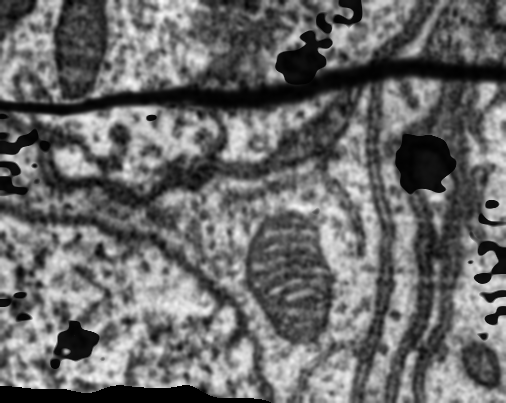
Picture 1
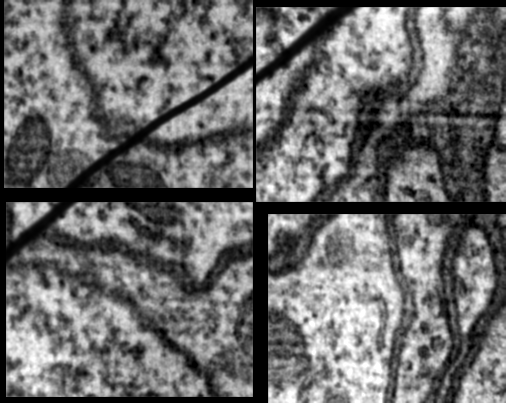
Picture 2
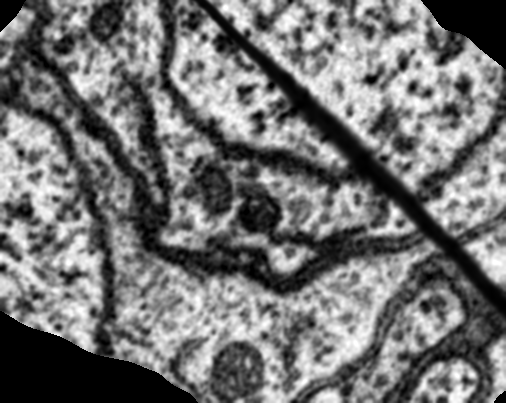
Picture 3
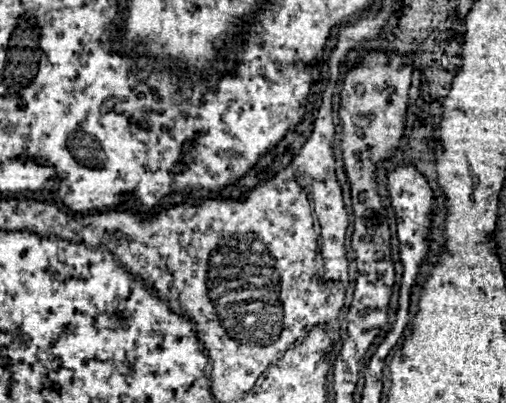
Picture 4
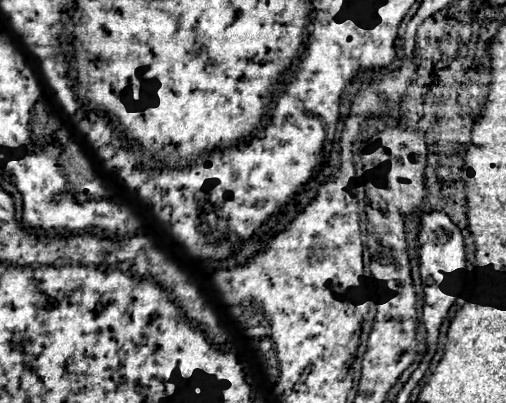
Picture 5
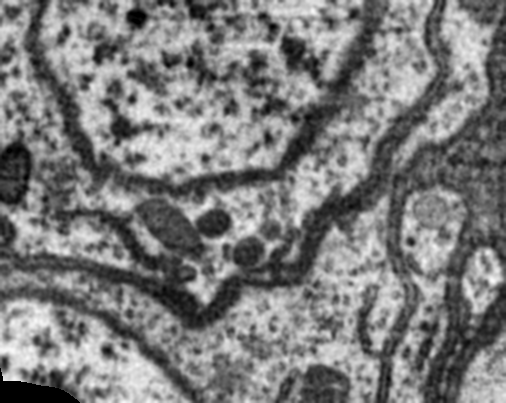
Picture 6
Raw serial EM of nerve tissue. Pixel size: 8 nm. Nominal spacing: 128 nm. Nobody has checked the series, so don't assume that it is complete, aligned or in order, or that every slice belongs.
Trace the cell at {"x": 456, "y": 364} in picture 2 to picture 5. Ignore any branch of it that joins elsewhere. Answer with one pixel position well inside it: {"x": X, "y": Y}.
{"x": 443, "y": 258}

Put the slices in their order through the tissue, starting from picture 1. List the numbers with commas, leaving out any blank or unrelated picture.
1, 4, 5, 2, 6, 3

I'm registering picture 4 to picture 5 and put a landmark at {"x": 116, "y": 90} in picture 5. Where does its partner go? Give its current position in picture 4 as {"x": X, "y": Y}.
{"x": 114, "y": 42}

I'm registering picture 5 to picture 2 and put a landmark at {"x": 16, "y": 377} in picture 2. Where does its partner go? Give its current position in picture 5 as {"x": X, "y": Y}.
{"x": 27, "y": 379}

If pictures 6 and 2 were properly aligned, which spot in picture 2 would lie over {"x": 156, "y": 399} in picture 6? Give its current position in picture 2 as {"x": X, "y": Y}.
{"x": 155, "y": 385}

